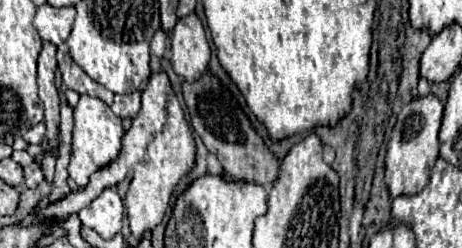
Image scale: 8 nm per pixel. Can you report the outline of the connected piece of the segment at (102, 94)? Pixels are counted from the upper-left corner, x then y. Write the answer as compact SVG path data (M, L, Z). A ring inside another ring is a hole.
M60 45L60 47L58 47L58 67L60 67L60 71L62 71L62 81L64 81L64 85L66 85L68 89L74 89L74 91L78 91L78 93L86 93L86 95L90 95L90 97L98 97L98 99L102 99L102 101L108 103L108 105L112 103L114 93L108 91L106 87L102 87L100 83L92 81L92 79L72 61L72 57L68 55L68 47L66 47L66 45Z

